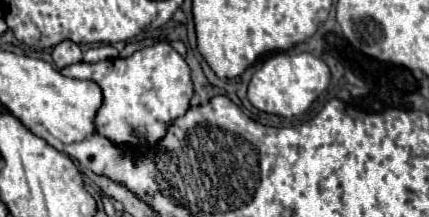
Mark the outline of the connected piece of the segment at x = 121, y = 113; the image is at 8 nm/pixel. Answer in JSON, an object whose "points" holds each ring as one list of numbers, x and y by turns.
{"points":[[157,42,135,52,129,58,111,58,97,64,77,62,61,70,63,76,77,80,91,80,103,92,103,102,95,114,95,130,109,142,129,148,133,154,149,152,165,138,169,122,183,116,195,94,189,64,167,42]]}

